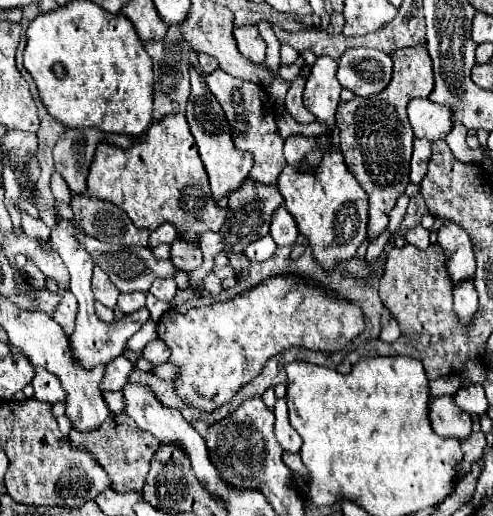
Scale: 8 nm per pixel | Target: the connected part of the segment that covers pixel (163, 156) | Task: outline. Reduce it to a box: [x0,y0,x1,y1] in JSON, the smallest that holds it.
[86,113,226,241]

